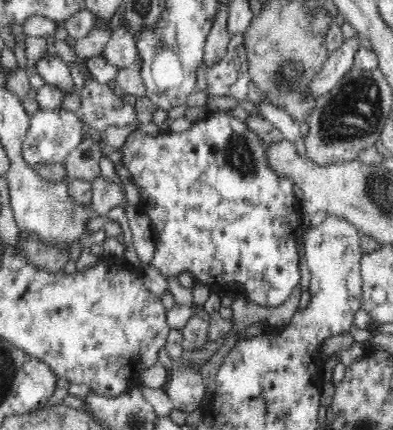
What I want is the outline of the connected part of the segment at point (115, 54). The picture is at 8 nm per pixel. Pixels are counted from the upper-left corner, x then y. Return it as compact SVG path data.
M113 25L112 38L108 40L103 55L108 63L119 69L134 65L138 60L138 49L133 30Z

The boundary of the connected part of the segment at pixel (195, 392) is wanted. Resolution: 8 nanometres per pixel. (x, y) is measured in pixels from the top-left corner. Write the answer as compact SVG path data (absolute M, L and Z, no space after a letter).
M182 366L171 373L166 393L170 397L173 409L192 412L201 407L206 392L204 380L193 368Z

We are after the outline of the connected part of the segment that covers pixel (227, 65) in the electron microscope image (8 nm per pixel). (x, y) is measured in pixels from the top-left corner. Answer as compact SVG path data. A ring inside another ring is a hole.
M244 33L229 39L226 54L217 63L206 66L203 60L199 64L196 85L212 96L233 96L238 101L254 103L268 101L268 97L254 85L248 72Z

